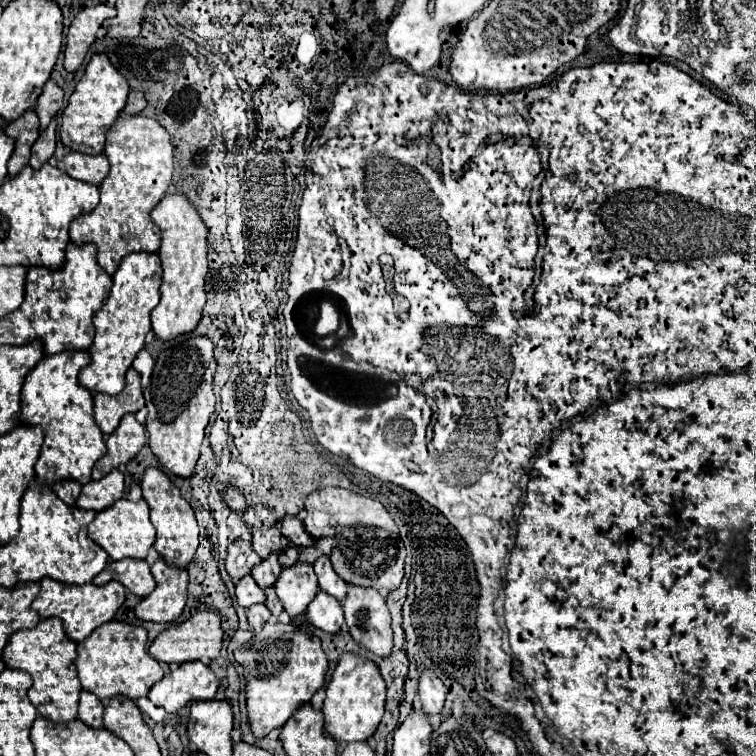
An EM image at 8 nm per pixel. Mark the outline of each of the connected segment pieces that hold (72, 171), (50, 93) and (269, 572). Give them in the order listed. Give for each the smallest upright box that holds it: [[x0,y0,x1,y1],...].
[[64,151,108,185],[36,79,64,129],[252,553,282,589]]

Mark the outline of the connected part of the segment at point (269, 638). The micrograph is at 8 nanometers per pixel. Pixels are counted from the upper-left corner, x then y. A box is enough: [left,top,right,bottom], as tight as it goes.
[234,623,328,737]

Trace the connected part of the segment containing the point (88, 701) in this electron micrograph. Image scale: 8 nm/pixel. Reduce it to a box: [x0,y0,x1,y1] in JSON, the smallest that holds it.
[78,691,104,727]

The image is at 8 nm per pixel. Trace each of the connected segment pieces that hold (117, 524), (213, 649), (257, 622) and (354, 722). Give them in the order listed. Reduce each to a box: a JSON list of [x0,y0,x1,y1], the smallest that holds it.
[[88,499,156,561],[150,611,222,665],[248,603,270,629],[322,653,386,743]]

